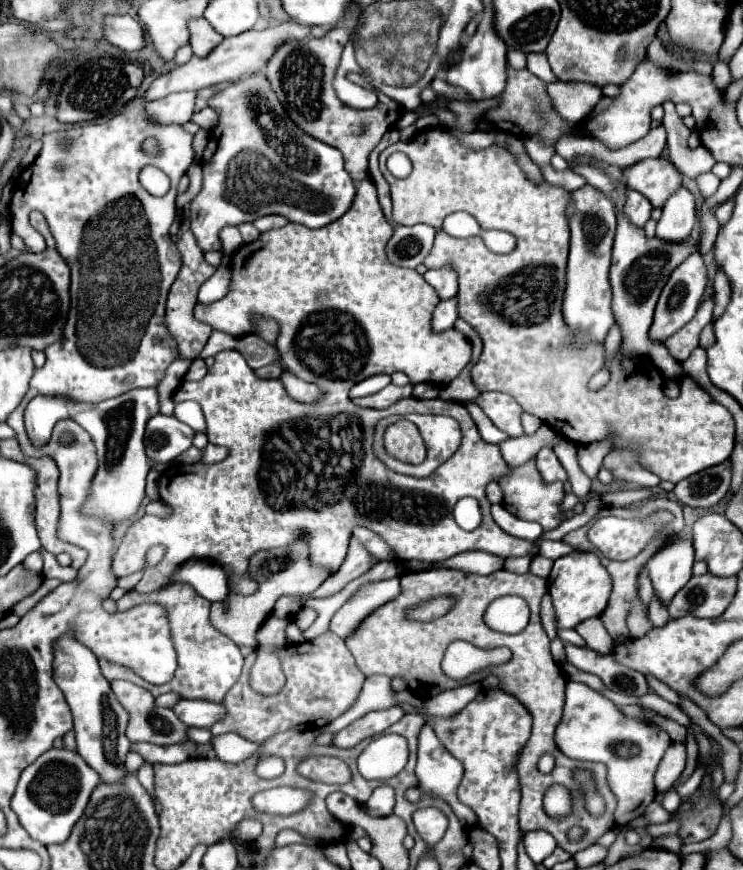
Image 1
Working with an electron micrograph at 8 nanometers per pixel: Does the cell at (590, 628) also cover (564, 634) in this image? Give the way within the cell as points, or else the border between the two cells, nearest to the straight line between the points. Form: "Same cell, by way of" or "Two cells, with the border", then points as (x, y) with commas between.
Two cells, with the border (575, 628), (575, 631), (577, 631), (577, 633), (579, 633), (579, 635), (585, 640), (586, 646)

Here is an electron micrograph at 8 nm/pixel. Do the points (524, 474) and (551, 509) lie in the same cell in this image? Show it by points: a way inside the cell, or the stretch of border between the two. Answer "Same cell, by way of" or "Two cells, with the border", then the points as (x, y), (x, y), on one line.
Same cell, by way of (539, 494)

